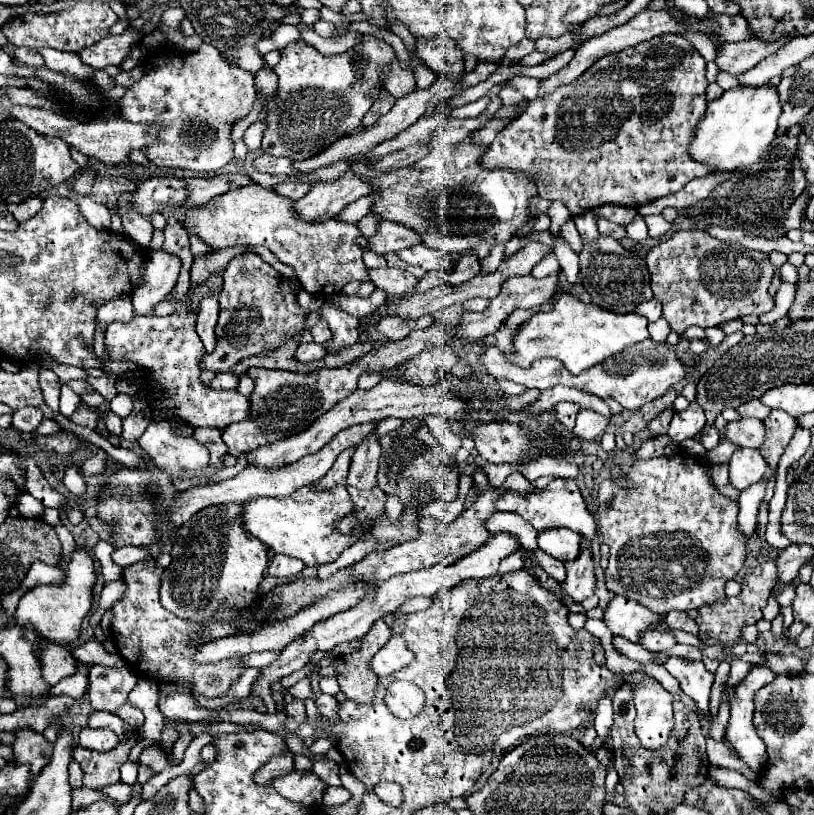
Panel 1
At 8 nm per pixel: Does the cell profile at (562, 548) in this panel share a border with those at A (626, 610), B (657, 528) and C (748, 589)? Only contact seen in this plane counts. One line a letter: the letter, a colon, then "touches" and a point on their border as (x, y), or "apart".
A: apart
B: apart
C: apart

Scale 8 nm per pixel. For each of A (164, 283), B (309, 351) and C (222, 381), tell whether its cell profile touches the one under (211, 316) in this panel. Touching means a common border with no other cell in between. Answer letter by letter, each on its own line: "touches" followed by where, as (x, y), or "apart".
A: apart
B: apart
C: apart

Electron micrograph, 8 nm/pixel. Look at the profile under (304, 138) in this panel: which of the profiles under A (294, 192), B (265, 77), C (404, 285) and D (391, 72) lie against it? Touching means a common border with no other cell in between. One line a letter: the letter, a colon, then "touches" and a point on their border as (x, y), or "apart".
A: apart
B: touches (277, 77)
C: apart
D: touches (381, 70)

